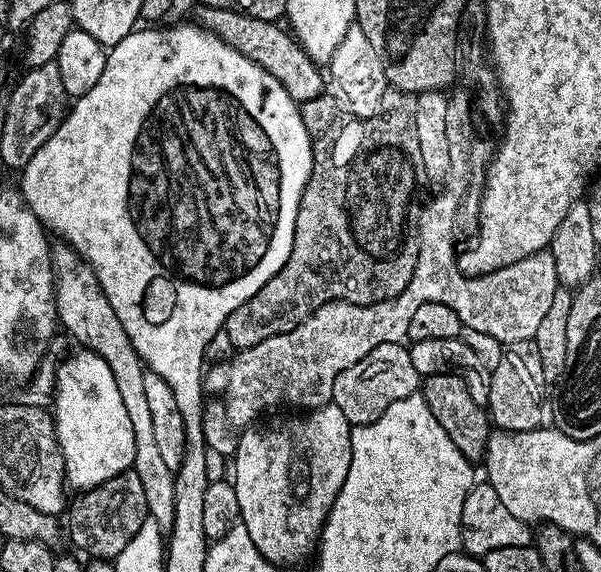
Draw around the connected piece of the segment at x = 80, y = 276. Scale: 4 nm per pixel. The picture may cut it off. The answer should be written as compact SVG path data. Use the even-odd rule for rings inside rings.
M56 243L51 249L51 261L55 263L55 308L59 311L59 324L71 331L75 340L80 340L88 351L96 352L105 362L109 362L109 370L113 370L113 379L117 381L117 390L121 393L121 403L129 414L129 424L133 426L133 446L135 447L135 463L133 471L141 478L141 486L145 489L147 515L159 523L160 529L170 530L174 520L173 486L175 474L172 468L165 466L153 435L153 417L149 410L149 401L145 395L145 365L142 358L133 350L133 342L129 342L129 334L125 334L125 326L121 326L121 318L109 304L97 280L93 266L84 260L70 244Z

